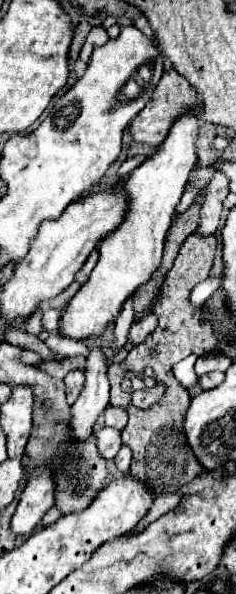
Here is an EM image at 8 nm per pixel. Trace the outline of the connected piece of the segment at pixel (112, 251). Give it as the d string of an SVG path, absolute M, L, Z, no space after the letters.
M184 111L180 113L164 143L154 155L150 155L142 165L138 165L128 179L124 179L126 193L126 213L124 221L108 233L100 243L100 259L90 273L90 279L80 287L80 291L70 299L66 313L60 321L60 333L68 339L98 337L110 321L116 319L122 303L150 279L150 273L160 265L164 237L170 229L172 215L176 205L182 199L182 193L188 185L190 173L198 163L196 143L198 143L198 113Z

